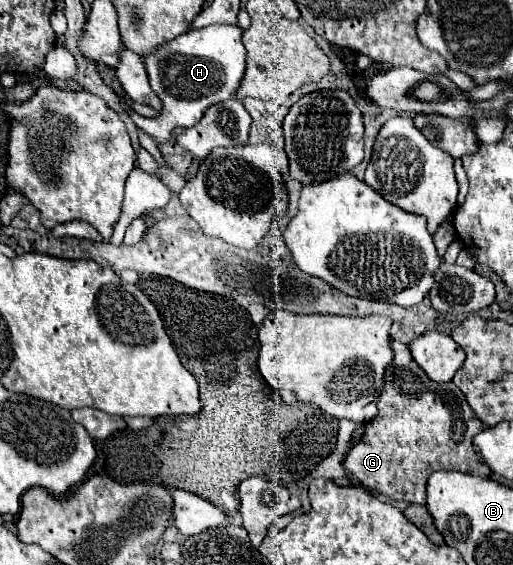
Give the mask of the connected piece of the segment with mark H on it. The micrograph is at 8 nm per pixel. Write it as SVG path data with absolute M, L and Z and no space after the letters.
M239 26L191 28L159 48L159 54L147 56L145 68L149 72L151 88L161 96L165 110L155 120L129 114L131 120L151 134L155 142L165 142L175 126L191 128L203 118L209 106L233 98L245 76L245 46L241 42L241 34L243 30Z

